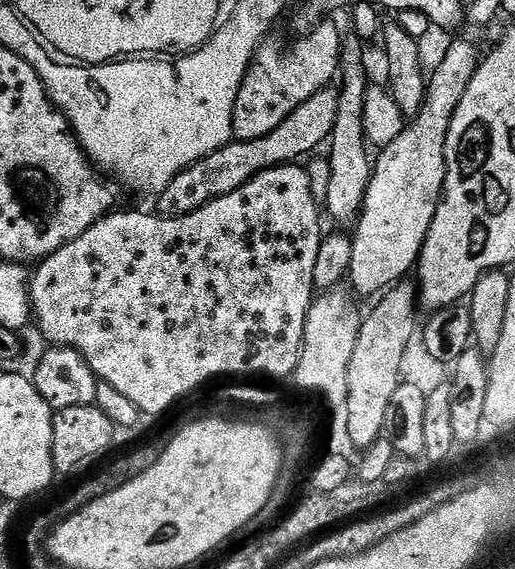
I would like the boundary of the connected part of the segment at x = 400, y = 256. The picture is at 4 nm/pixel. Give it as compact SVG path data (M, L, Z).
M452 41L442 61L429 73L426 97L417 116L373 161L370 185L352 232L354 244L348 284L360 295L375 297L399 281L405 281L415 271L424 238L428 238L432 218L436 218L438 203L442 200L448 130L456 106L460 106L460 98L464 98L464 90L468 90L479 63L480 51L472 41Z

